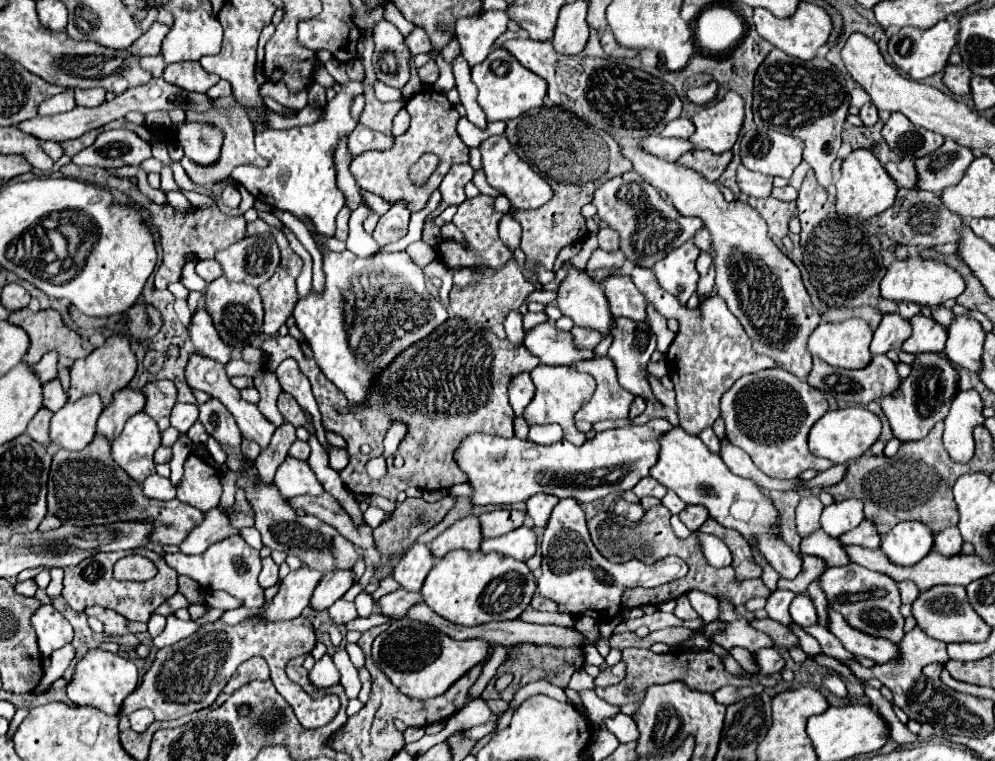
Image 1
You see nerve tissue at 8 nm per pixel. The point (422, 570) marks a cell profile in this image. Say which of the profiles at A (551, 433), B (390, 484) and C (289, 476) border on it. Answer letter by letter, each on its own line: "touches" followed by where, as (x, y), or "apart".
A: apart
B: apart
C: apart

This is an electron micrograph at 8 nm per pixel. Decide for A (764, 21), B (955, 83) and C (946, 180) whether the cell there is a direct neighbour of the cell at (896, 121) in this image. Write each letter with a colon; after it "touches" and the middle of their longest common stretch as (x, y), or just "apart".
A: apart
B: apart
C: touches (931, 152)

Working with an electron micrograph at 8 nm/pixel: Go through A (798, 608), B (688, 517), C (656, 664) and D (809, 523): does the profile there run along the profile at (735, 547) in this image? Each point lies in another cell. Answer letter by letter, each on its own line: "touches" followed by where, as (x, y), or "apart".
A: apart
B: touches (703, 523)
C: apart
D: apart

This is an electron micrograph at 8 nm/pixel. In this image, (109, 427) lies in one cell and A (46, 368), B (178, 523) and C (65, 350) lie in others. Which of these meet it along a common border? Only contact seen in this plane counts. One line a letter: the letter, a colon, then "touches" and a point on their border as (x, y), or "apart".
A: apart
B: touches (105, 436)
C: apart

